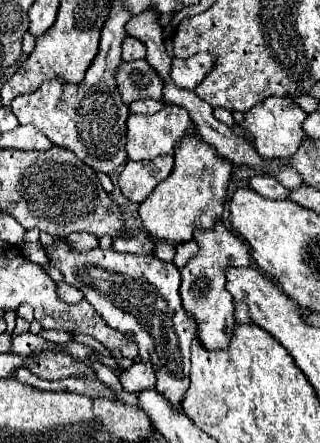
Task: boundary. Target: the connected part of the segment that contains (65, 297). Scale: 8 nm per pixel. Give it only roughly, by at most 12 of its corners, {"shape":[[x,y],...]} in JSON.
{"shape":[[57,282],[57,294],[67,304],[83,300],[81,290]]}

